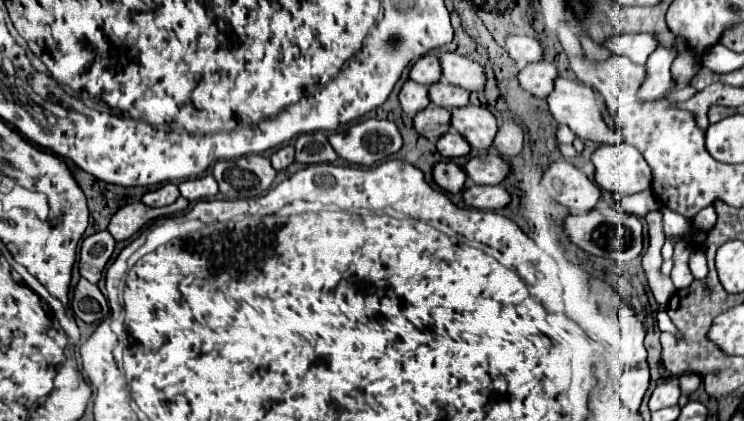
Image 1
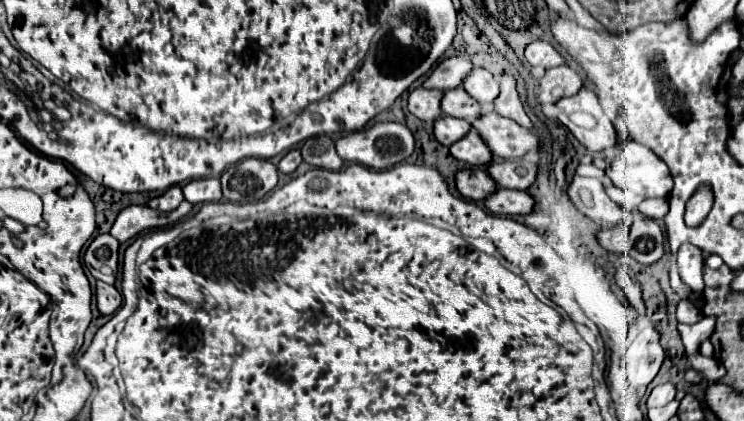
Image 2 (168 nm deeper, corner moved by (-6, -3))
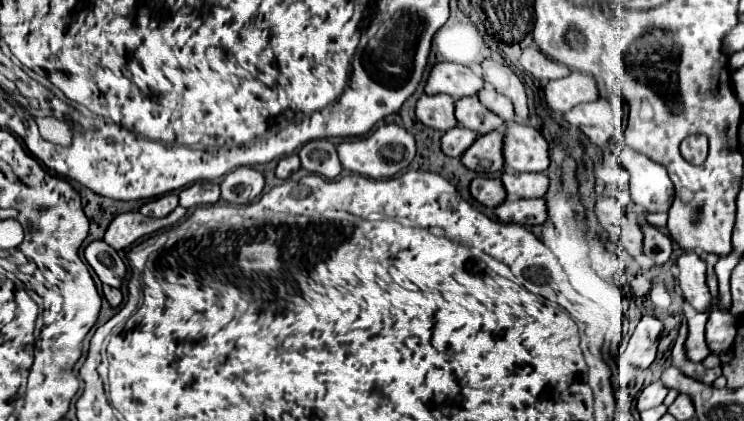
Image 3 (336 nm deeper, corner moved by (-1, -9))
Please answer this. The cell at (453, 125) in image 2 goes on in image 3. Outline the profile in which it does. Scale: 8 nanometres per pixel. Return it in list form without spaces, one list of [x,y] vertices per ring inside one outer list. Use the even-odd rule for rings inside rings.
[[[456,125],[456,127],[448,129],[448,131],[442,135],[440,145],[442,145],[442,151],[444,151],[446,155],[450,155],[450,157],[460,157],[460,155],[468,149],[468,145],[474,143],[476,137],[478,137],[478,135],[472,133],[470,129]]]

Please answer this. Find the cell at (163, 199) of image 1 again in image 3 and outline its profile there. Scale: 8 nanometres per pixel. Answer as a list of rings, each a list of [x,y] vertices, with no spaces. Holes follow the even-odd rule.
[[[168,193],[164,197],[158,197],[154,201],[148,201],[140,207],[140,213],[146,217],[166,217],[168,213],[172,213],[178,207],[178,195],[176,193]]]

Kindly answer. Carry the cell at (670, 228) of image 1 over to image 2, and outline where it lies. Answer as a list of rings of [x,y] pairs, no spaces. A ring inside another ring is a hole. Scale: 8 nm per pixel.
[[[681,245],[677,253],[677,265],[681,279],[693,289],[693,293],[703,291],[703,257],[701,249],[693,245]]]

